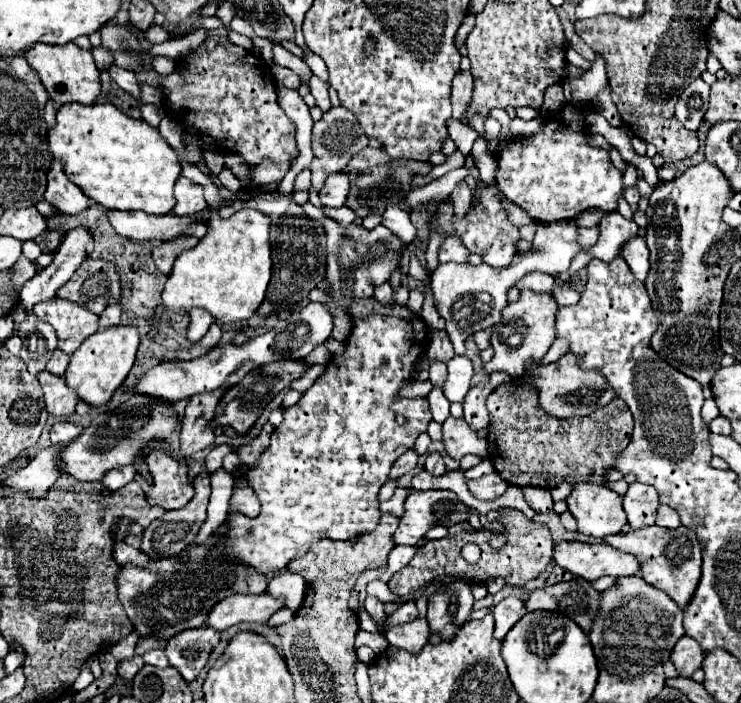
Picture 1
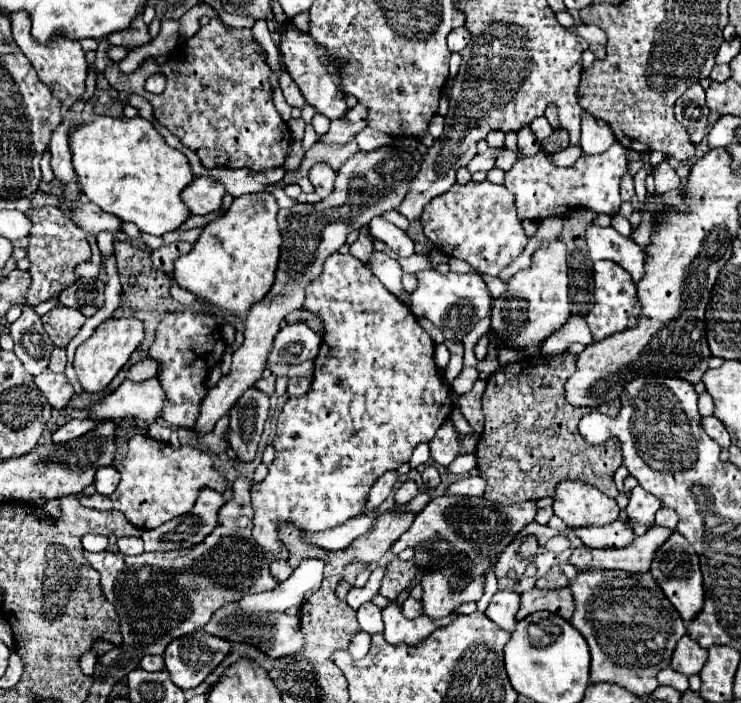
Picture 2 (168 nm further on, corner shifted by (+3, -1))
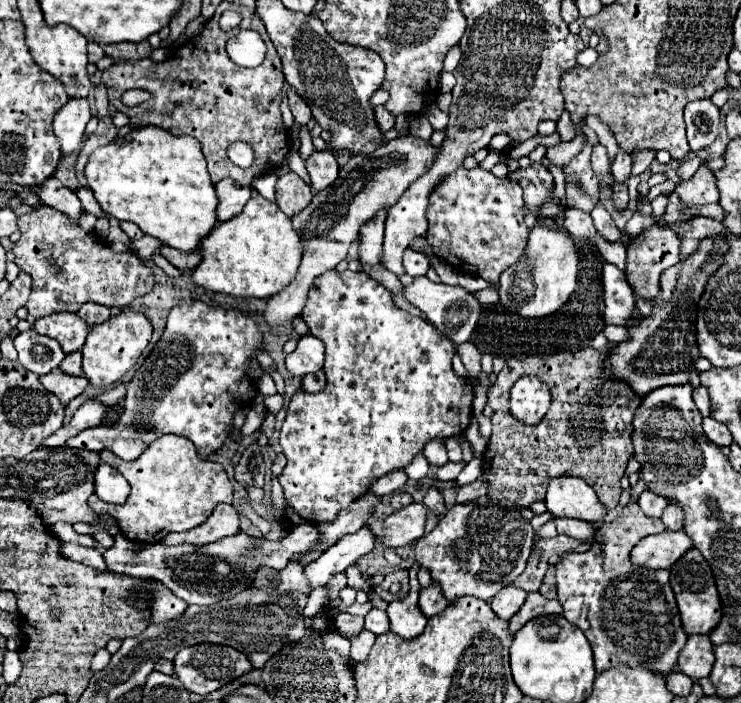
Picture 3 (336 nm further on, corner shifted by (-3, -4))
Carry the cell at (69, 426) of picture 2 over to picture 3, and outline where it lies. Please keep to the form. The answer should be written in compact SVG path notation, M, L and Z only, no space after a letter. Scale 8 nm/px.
M181 302L169 312L167 328L151 354L127 384L123 416L111 426L99 424L67 440L71 448L111 450L131 462L163 434L191 440L201 460L225 446L229 426L239 408L251 406L257 384L249 376L249 364L263 348L259 324L239 308L205 302Z

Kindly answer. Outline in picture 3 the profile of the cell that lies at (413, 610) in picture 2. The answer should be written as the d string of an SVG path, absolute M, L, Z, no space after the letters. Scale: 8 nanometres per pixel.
M431 582L427 588L421 588L421 592L419 592L419 608L427 618L437 616L447 608L447 600L445 600L439 584Z

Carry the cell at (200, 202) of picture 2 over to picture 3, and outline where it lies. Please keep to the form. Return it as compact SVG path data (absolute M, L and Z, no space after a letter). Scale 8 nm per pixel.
M231 178L217 182L215 188L217 188L217 196L219 196L219 210L217 212L219 212L221 222L237 216L245 208L247 200L251 198L251 186L239 186Z

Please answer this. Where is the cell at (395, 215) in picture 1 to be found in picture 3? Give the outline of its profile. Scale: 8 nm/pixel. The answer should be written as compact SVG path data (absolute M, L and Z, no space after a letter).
M411 248L405 250L405 256L403 256L403 268L405 268L405 274L417 278L417 276L425 276L427 270L429 270L429 262L427 262L427 256L423 256L421 252L415 252Z

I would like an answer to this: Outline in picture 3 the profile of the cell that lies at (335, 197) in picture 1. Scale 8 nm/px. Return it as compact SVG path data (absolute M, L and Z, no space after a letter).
M329 150L323 152L313 152L307 160L305 160L305 168L309 172L311 178L311 188L315 192L331 186L337 180L339 174L339 164L335 160L335 156Z

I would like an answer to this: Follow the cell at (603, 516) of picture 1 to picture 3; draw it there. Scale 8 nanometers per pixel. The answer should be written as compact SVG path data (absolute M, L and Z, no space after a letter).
M559 476L549 482L545 506L553 516L585 522L597 522L605 516L605 508L593 488L585 480L573 476Z

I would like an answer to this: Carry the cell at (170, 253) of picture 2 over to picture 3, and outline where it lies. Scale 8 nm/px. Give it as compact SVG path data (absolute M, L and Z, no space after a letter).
M161 246L159 248L161 256L165 256L173 266L177 266L181 272L193 272L195 266L199 266L201 262L201 252L179 252L175 248L167 248L167 246Z

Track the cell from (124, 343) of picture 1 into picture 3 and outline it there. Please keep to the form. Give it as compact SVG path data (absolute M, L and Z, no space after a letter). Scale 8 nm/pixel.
M135 310L111 312L111 318L107 322L91 328L87 342L81 350L85 378L99 388L107 388L115 384L137 362L143 348L149 344L151 334L153 334L153 324L145 318L145 314Z

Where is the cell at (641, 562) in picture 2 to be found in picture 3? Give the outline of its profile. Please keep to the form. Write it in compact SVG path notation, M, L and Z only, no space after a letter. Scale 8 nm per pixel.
M665 530L661 534L653 534L643 538L631 552L631 560L635 564L647 568L671 568L683 552L691 550L693 542L683 530Z

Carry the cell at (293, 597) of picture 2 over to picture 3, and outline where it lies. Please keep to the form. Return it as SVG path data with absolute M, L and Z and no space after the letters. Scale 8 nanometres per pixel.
M367 524L359 532L355 532L351 536L343 536L343 540L339 540L331 548L327 548L319 560L311 562L305 568L305 576L309 578L311 588L327 584L331 576L345 572L349 564L353 564L361 556L369 554L373 548L375 548L375 534L371 532L371 528Z

